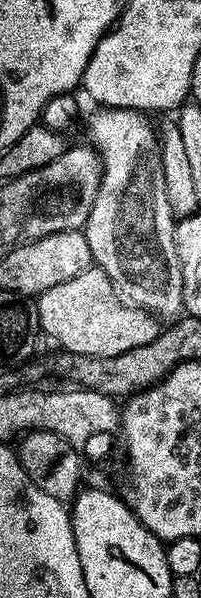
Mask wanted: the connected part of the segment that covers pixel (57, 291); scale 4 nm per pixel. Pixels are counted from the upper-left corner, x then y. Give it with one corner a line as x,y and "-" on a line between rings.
96,265
87,266
85,271
60,285
52,285
52,289
37,296
36,302
38,326
45,338
47,335
55,339
62,351
90,355
96,361
148,345
148,341
156,341
160,330
159,320
147,311
131,307

